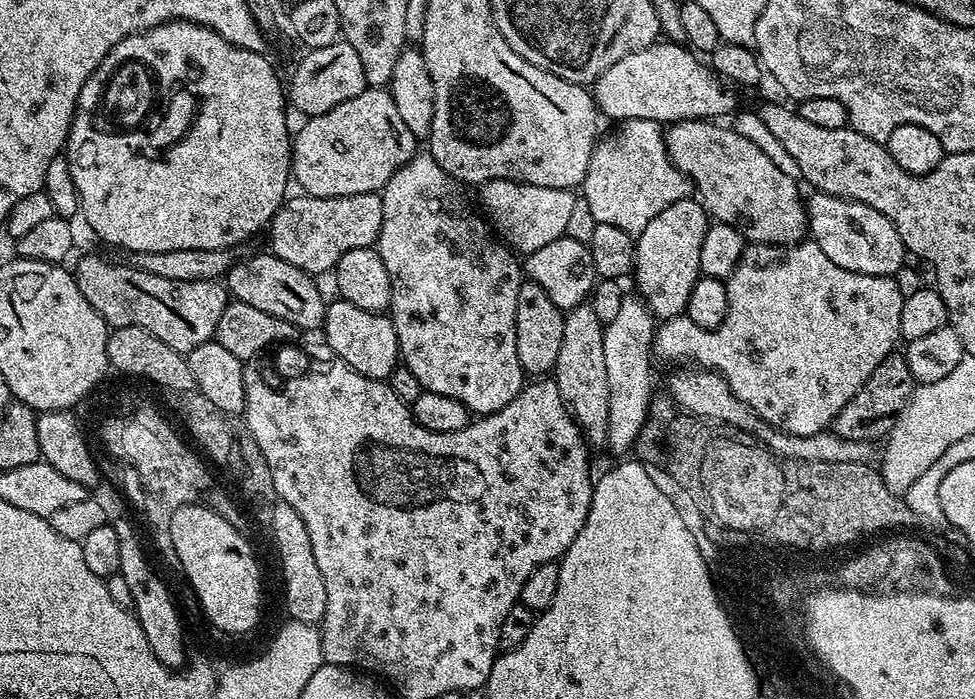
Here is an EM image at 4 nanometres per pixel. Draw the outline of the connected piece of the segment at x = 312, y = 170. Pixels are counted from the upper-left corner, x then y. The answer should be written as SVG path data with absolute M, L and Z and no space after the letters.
M366 87L358 98L350 98L342 102L342 106L334 106L334 110L326 110L326 114L309 116L303 121L300 133L295 133L292 140L291 179L300 183L299 191L310 196L334 198L350 194L379 193L390 182L390 178L418 151L418 138L410 134L406 122L398 115L398 106L394 106L394 98L387 87Z

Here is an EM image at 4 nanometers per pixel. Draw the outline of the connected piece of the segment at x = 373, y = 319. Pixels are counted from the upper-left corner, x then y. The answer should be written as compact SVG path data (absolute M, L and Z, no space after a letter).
M336 298L324 310L322 333L328 343L327 351L333 356L342 358L358 374L366 378L387 381L388 375L398 366L400 347L398 334L394 330L391 319L387 315L358 310L350 302Z

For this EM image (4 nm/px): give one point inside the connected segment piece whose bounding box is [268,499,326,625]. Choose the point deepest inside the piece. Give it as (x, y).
(304, 592)

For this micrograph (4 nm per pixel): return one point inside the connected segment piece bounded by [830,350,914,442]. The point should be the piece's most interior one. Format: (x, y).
(870, 414)

